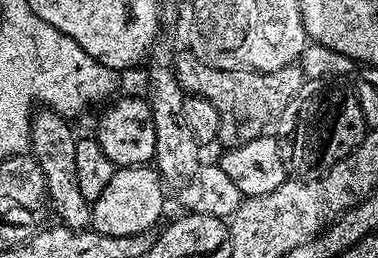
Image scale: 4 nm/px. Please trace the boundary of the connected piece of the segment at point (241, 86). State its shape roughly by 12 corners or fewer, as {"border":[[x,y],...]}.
{"border":[[174,59],[178,85],[218,109],[225,148],[269,134],[305,81],[296,65],[214,69]]}

